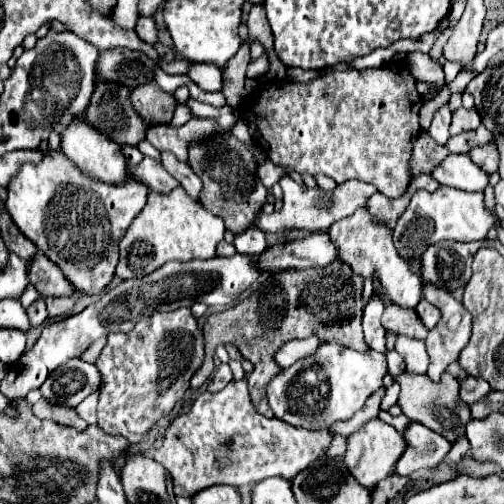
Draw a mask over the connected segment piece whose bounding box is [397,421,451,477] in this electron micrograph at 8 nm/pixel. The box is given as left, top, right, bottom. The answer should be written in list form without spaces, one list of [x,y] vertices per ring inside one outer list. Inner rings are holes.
[[[413,421],[405,429],[403,437],[407,441],[407,453],[403,453],[403,457],[399,459],[397,473],[405,477],[419,469],[437,467],[451,449],[451,443],[445,437],[431,433],[431,429]]]

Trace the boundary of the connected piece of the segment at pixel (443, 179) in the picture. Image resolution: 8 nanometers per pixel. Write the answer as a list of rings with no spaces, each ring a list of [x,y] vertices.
[[[449,155],[443,165],[435,167],[433,177],[445,187],[463,191],[483,191],[489,183],[489,175],[469,155]]]

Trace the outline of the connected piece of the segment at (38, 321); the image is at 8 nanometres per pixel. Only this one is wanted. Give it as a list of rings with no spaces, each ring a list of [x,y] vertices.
[[[39,299],[37,305],[31,305],[27,309],[27,315],[29,315],[29,323],[31,323],[31,329],[37,329],[41,327],[45,321],[47,321],[47,309],[45,309],[45,301]]]

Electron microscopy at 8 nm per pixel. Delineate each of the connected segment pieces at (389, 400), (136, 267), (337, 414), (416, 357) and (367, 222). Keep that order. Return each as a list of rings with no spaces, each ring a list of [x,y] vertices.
[[[395,381],[395,383],[387,389],[385,399],[383,399],[383,403],[381,403],[381,409],[383,409],[383,411],[387,411],[389,407],[397,405],[397,401],[399,401],[399,391],[401,391],[401,387],[399,387],[399,383]]]
[[[183,187],[173,189],[167,195],[153,191],[149,193],[147,205],[119,243],[121,257],[115,275],[127,281],[145,277],[169,261],[213,259],[217,257],[217,245],[223,241],[223,235],[223,219],[209,213],[203,205],[195,205],[187,193],[183,193]]]
[[[335,343],[321,345],[315,355],[283,369],[271,385],[267,385],[267,397],[277,419],[311,431],[327,429],[335,421],[351,419],[365,405],[369,395],[383,385],[381,379],[385,373],[387,359],[377,351],[357,353]]]
[[[399,335],[397,343],[395,343],[395,351],[405,359],[407,373],[415,373],[415,375],[425,375],[427,373],[429,357],[427,357],[423,341]]]
[[[365,207],[355,211],[351,217],[331,225],[329,235],[337,243],[343,263],[351,265],[363,277],[377,275],[379,281],[385,287],[385,293],[389,295],[389,299],[395,305],[407,307],[407,309],[415,309],[417,307],[417,303],[421,301],[421,281],[409,271],[407,259],[397,255],[397,251],[393,247],[393,241],[391,241],[391,231],[385,229],[383,225],[373,225],[373,221],[371,221],[371,217],[369,217]]]

